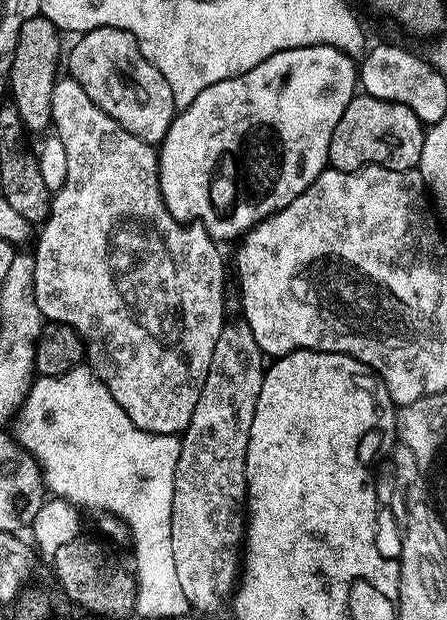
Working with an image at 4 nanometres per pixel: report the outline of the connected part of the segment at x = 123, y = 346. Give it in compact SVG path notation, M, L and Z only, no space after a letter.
M63 75L56 80L53 87L53 103L51 104L51 124L53 126L53 133L59 136L58 144L65 151L65 167L67 168L67 174L65 175L65 183L60 189L54 190L51 198L51 210L47 216L46 221L42 222L41 228L43 229L39 233L39 242L33 247L33 254L35 257L36 266L33 270L33 291L35 292L37 307L40 308L40 315L44 317L48 322L57 325L68 325L74 333L79 334L84 346L85 346L85 361L89 366L92 373L103 382L103 386L109 391L109 395L113 395L115 403L119 404L129 415L129 419L138 429L144 429L147 433L170 433L172 435L182 435L187 430L189 423L193 419L193 407L197 403L199 398L200 386L197 384L202 382L203 376L207 373L209 363L213 359L213 347L217 347L217 339L221 335L223 329L217 329L217 334L213 331L211 335L211 345L207 345L205 349L199 347L199 337L195 335L193 341L197 341L193 345L193 341L189 343L189 355L191 355L191 375L185 375L185 369L183 369L183 363L177 359L171 359L167 357L167 361L163 359L163 365L153 365L155 361L145 363L145 313L147 313L147 327L155 327L155 343L165 349L165 353L169 351L167 345L175 345L179 347L179 343L183 343L181 339L185 337L185 307L183 307L183 295L181 295L181 273L177 273L177 279L173 275L173 285L175 285L175 291L177 293L141 293L141 291L133 291L133 275L139 275L135 271L141 269L143 265L143 257L151 257L151 255L143 255L143 253L149 253L149 251L141 251L139 245L145 245L145 241L151 241L151 237L157 237L157 241L161 241L163 247L167 247L167 241L171 241L171 235L177 233L179 228L183 226L184 222L178 221L171 212L168 211L164 202L161 203L161 209L166 209L161 219L151 219L151 217L145 217L145 215L115 215L117 213L117 169L159 169L159 155L158 152L152 146L147 145L141 139L137 139L137 135L133 135L129 131L125 131L125 127L121 127L113 120L105 111L101 111L101 107L97 107L97 103L93 103L93 99L89 99L89 95L85 95L85 87L81 87L81 83L77 83L70 75Z

